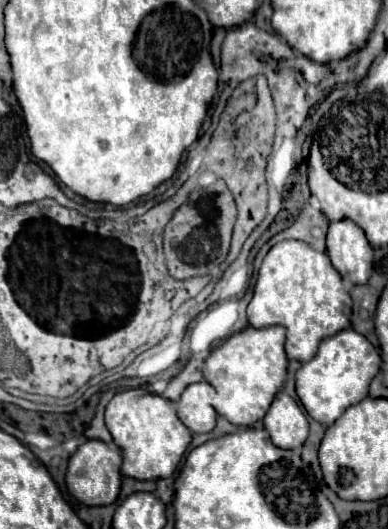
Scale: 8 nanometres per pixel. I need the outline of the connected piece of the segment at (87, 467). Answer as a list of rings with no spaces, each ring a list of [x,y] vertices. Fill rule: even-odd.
[[[85,441],[69,459],[65,477],[69,493],[85,505],[111,505],[117,499],[121,487],[121,463],[123,455],[117,447],[103,441]]]

